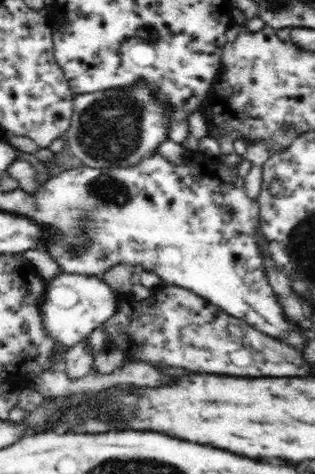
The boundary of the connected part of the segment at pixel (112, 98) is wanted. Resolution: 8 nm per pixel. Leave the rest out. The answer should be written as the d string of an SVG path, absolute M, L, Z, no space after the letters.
M140 80L128 89L106 89L96 93L78 94L73 96L75 110L71 117L69 130L65 132L66 151L74 156L79 163L92 168L110 168L110 166L129 167L138 164L142 158L148 158L159 151L161 142L168 139L167 132L170 121L166 117L168 105L158 103L152 89Z

